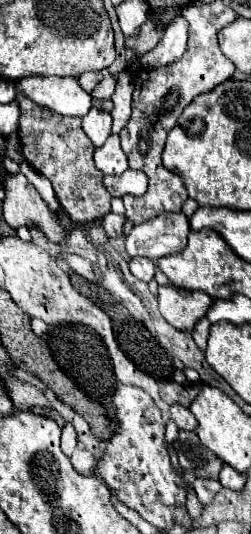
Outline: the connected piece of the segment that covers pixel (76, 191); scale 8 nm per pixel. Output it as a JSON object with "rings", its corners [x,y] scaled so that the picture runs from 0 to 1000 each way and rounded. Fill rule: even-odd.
{"rings":[[[84,174],[68,178],[68,193],[84,200],[76,260],[92,290],[139,313],[139,320],[179,328],[211,343],[219,365],[243,388],[275,399],[283,414],[307,421],[347,421],[378,418],[378,410],[394,414],[402,406],[418,406],[442,395],[442,365],[410,346],[418,328],[402,328],[402,320],[386,320],[378,313],[378,275],[331,249],[323,223],[219,215],[211,208],[116,189],[116,182],[92,182]]]}

